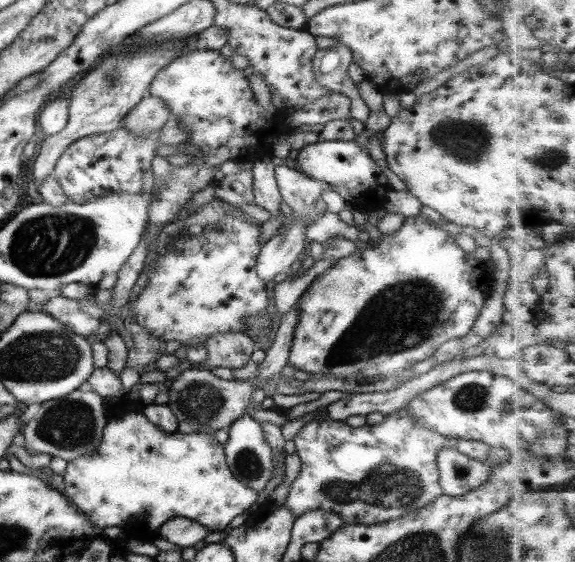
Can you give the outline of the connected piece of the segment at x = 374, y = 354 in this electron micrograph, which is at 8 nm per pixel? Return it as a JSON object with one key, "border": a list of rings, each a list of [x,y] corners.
{"border":[[[422,214],[414,217],[407,217],[402,220],[402,225],[389,233],[381,235],[376,242],[367,242],[366,248],[356,248],[347,257],[333,259],[332,266],[328,266],[320,275],[317,275],[306,288],[306,291],[298,298],[296,325],[291,331],[290,349],[288,352],[287,363],[298,371],[306,373],[328,373],[336,379],[352,380],[356,375],[363,375],[367,379],[376,379],[377,377],[387,378],[389,376],[399,375],[404,369],[412,367],[418,361],[424,361],[433,355],[433,351],[445,341],[454,338],[460,338],[466,335],[474,325],[476,317],[482,309],[484,300],[492,287],[491,278],[485,264],[483,252],[471,253],[462,250],[454,243],[452,234],[442,230],[436,224]]]}

